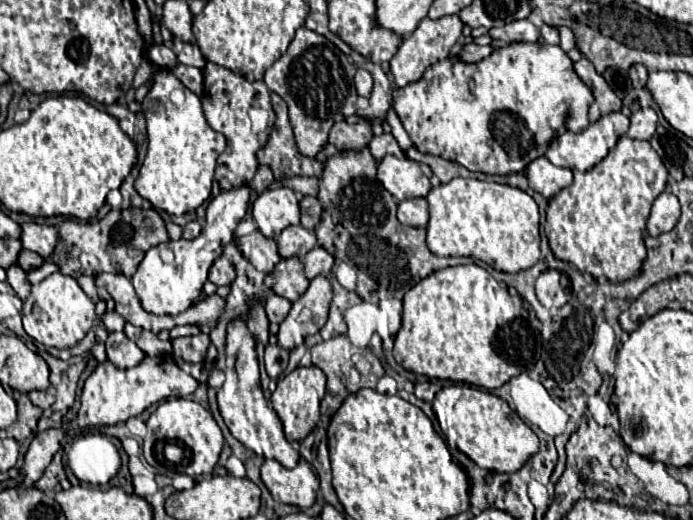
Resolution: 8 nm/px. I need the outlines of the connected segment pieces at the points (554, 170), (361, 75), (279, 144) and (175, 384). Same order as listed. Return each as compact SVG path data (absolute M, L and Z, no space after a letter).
M537 157L527 165L527 179L531 189L541 193L543 197L553 197L561 189L569 187L573 181L571 169L553 165L547 157Z
M357 69L357 73L355 73L355 87L357 87L357 93L363 95L363 97L369 97L371 85L373 85L371 73L365 71L365 69Z
M271 93L271 103L277 119L267 143L257 151L257 161L261 165L269 165L275 173L275 179L281 181L285 177L301 175L303 155L297 151L293 141L291 123L287 117L287 103L277 93Z
M145 357L131 369L117 369L111 361L103 361L85 379L81 389L81 409L69 427L93 427L125 423L129 417L141 415L147 407L167 397L185 397L197 389L197 381L181 371L175 361L165 357Z

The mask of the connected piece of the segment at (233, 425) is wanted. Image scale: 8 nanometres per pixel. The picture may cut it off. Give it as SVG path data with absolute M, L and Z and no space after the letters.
M235 317L227 325L227 343L225 343L225 383L217 391L217 403L221 417L233 437L237 437L245 447L253 449L259 455L277 459L285 467L293 467L299 459L299 453L289 445L283 435L283 425L277 413L267 405L261 379L259 379L259 361L257 361L257 341L249 331L247 321L243 317Z

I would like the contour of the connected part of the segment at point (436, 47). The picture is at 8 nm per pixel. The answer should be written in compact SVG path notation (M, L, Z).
M445 15L441 19L429 19L425 17L419 27L411 33L411 37L403 39L401 47L397 49L395 57L391 59L391 73L395 77L395 85L397 87L405 87L409 83L415 83L423 77L423 73L433 65L437 63L439 59L445 59L451 51L451 47L457 43L457 39L461 37L461 29L463 29L463 23L459 21L457 15Z

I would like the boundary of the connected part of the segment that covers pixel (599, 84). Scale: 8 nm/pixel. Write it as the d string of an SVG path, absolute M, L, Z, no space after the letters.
M581 57L575 63L575 73L593 91L595 100L588 110L590 123L595 122L599 117L605 115L605 113L611 113L611 111L619 111L621 109L621 99L607 85L607 81L595 71L595 67L591 65L591 61L587 61L585 57Z

